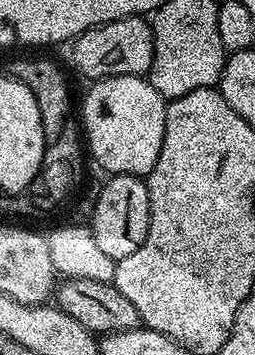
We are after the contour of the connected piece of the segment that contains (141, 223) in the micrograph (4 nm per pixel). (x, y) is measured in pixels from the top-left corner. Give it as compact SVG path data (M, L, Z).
M117 174L106 180L108 182L100 188L99 195L94 195L95 210L91 213L89 225L97 245L105 251L105 256L118 260L141 248L149 228L151 205L147 183L142 177Z

